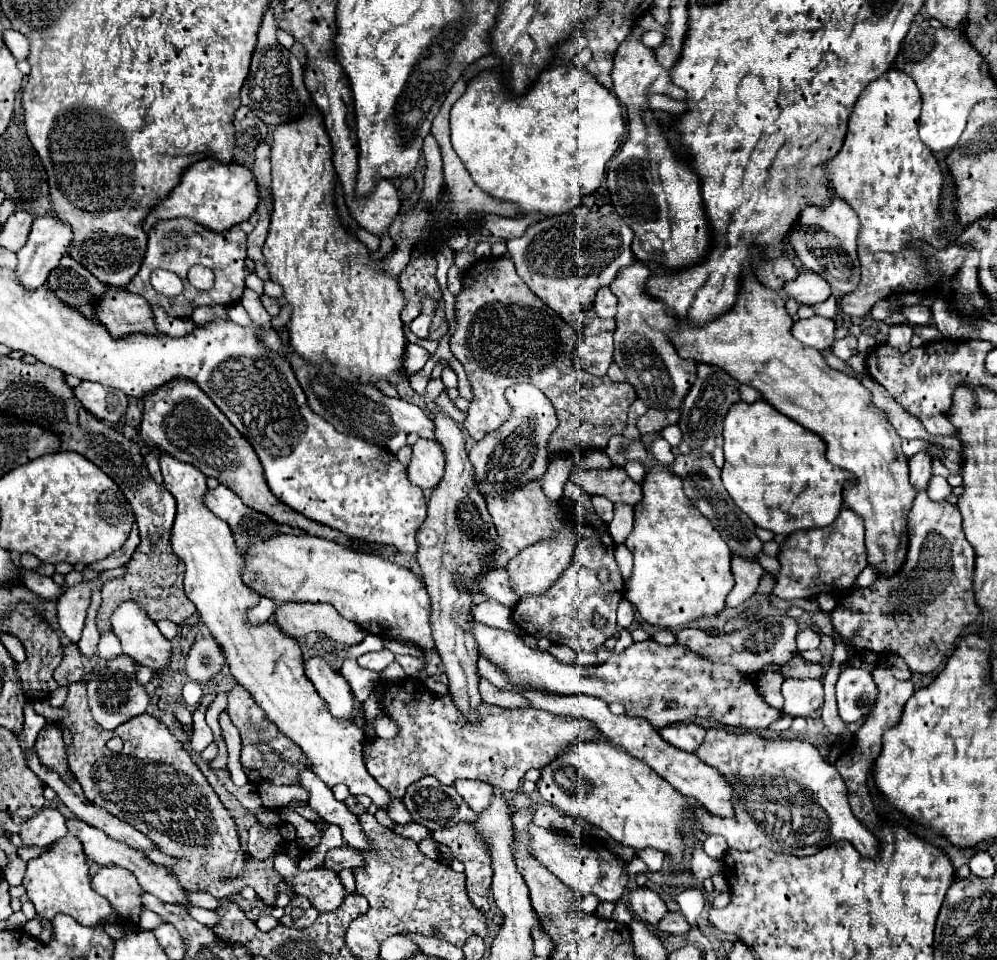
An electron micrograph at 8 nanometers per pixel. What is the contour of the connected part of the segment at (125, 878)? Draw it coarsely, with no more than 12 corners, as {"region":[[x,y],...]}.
{"region":[[102,867],[92,889],[138,925],[142,889],[130,871]]}

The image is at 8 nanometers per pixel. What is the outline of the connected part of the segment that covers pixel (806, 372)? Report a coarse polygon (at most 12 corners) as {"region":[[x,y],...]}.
{"region":[[740,277],[712,323],[668,331],[818,433],[858,477],[868,563],[896,573],[916,497],[870,391],[790,335],[784,297]]}

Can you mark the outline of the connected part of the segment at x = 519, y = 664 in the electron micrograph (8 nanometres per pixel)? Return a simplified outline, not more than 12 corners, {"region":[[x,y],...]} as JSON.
{"region":[[476,621],[514,685],[586,693],[658,729],[694,715],[764,729],[756,681],[682,645],[560,663]]}

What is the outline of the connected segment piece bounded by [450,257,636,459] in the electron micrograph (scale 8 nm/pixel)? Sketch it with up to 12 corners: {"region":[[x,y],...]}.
{"region":[[476,259],[452,355],[482,439],[532,383],[556,407],[550,459],[620,435],[634,389],[574,365],[576,329],[518,277]]}

